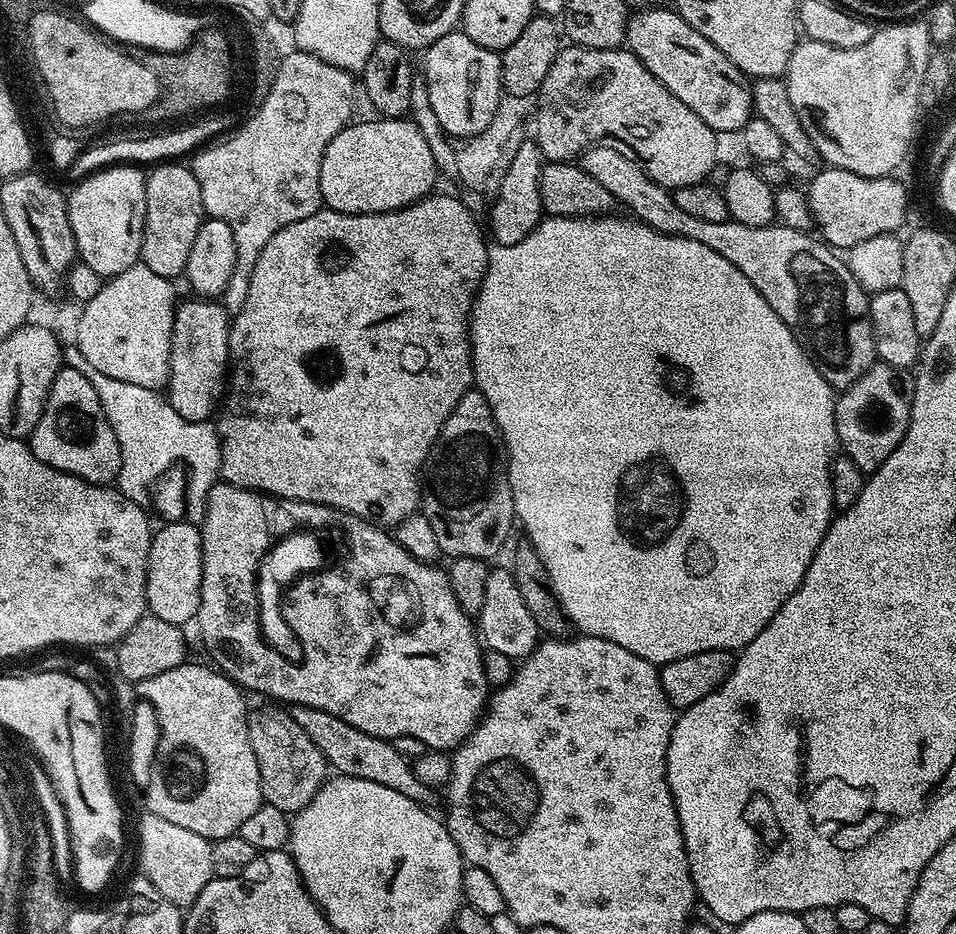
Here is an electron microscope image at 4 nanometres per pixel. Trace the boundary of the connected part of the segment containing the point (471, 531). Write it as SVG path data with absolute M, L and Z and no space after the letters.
M474 386L462 394L462 398L458 398L458 406L454 406L450 418L446 418L438 438L432 444L422 473L420 508L430 526L434 526L441 553L448 558L465 556L491 561L492 556L503 550L512 532L512 524L514 528L516 511L508 477L508 451L498 430L498 422L494 422L490 402L486 402L486 398Z

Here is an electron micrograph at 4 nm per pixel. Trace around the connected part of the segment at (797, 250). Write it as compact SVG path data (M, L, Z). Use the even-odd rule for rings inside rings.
M608 142L593 144L579 157L578 164L600 182L616 202L624 203L641 224L648 224L667 236L702 242L702 246L710 246L714 254L722 254L726 262L738 266L738 270L754 282L754 290L762 294L764 303L786 322L789 333L803 346L807 359L833 390L849 388L877 363L876 339L868 313L869 293L823 239L788 229L779 222L746 226L731 218L722 222L693 218L678 207L669 189L644 173L643 167L627 151Z

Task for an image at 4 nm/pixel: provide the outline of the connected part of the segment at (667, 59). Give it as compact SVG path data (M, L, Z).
M657 6L655 8L642 8L633 11L628 18L628 34L626 47L706 126L710 126L718 134L724 132L739 133L744 123L753 119L752 84L749 77L744 75L718 46L714 46L690 22L686 22L671 7Z

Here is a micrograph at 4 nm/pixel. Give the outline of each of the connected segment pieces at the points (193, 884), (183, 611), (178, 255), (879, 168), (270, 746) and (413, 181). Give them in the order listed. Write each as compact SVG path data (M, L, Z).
M145 811L140 820L140 840L138 839L138 868L143 879L149 880L170 903L177 908L187 909L202 894L202 890L213 879L212 867L210 866L210 850L212 841L202 838L202 834L194 834L182 826L174 826L174 822L166 822L166 818L158 818L152 812Z
M187 519L164 522L155 529L146 578L147 611L162 622L188 626L195 621L202 594L202 538L200 529Z
M184 162L157 163L147 173L144 181L146 218L140 260L150 266L154 274L169 278L184 276L184 267L190 258L190 246L194 246L194 238L206 219L198 178L194 178L187 163L182 163Z
M923 19L906 20L903 22L888 22L877 27L872 37L865 45L853 49L835 48L834 45L823 44L820 41L805 39L797 43L792 52L786 73L786 83L790 94L790 106L794 106L794 114L798 114L798 122L802 122L802 130L810 138L812 145L816 147L816 155L825 165L850 170L859 176L891 176L897 170L896 167L908 156L908 147L912 144L912 135L916 132L916 111L922 108L920 91L922 90L922 78L926 74L926 66L929 58L934 54L934 41L931 38L929 27Z
M280 706L272 707L276 708L260 708L257 712L255 709L249 715L250 746L254 746L254 758L258 758L264 803L295 814L308 805L314 794L318 794L329 775L330 764L324 759L322 750L318 750L318 746L306 738L302 726L294 722L291 711Z
M375 118L361 124L349 123L326 146L322 154L320 175L320 199L329 212L342 214L374 214L389 212L410 206L416 200L429 195L438 184L438 169L434 144L424 137L424 132L409 118Z

